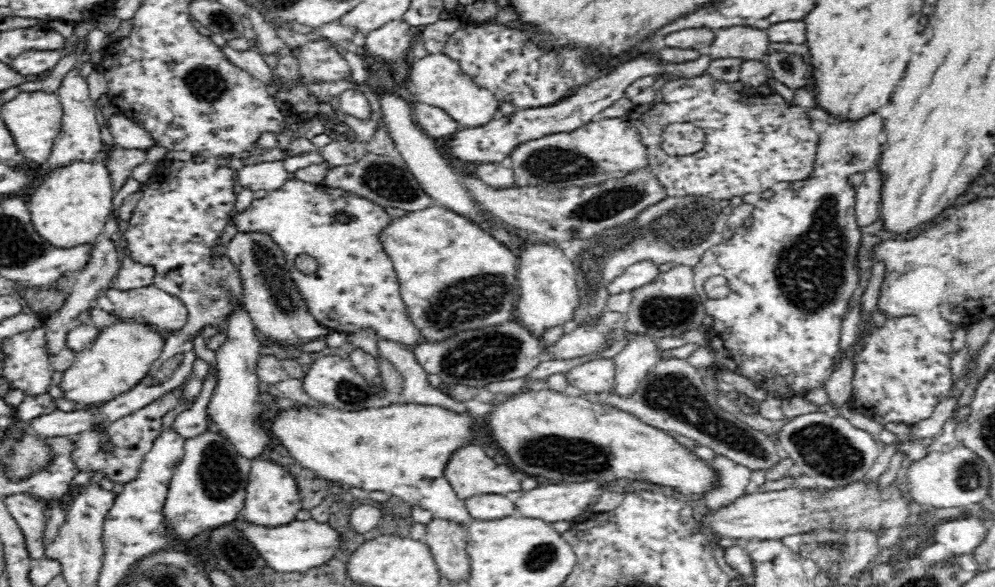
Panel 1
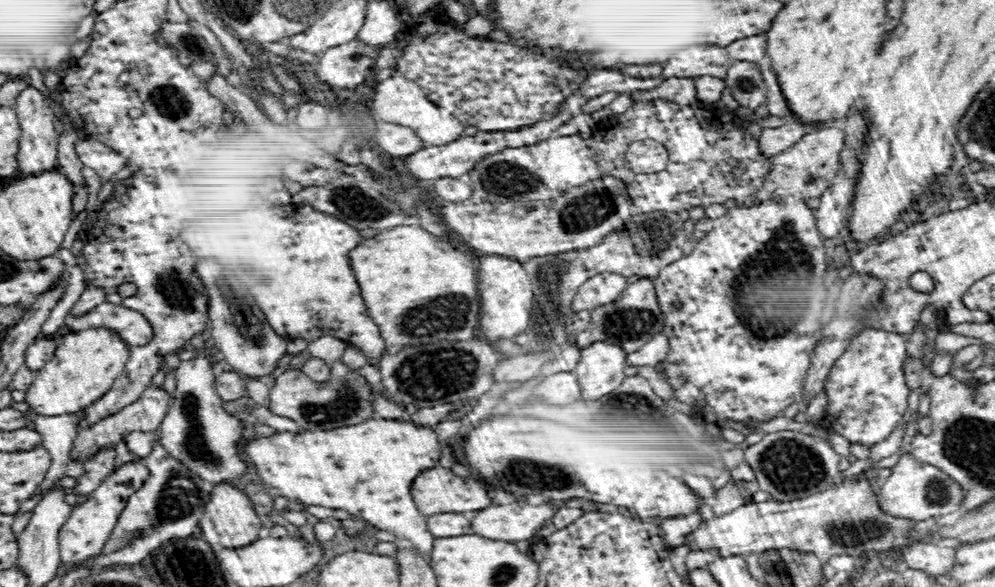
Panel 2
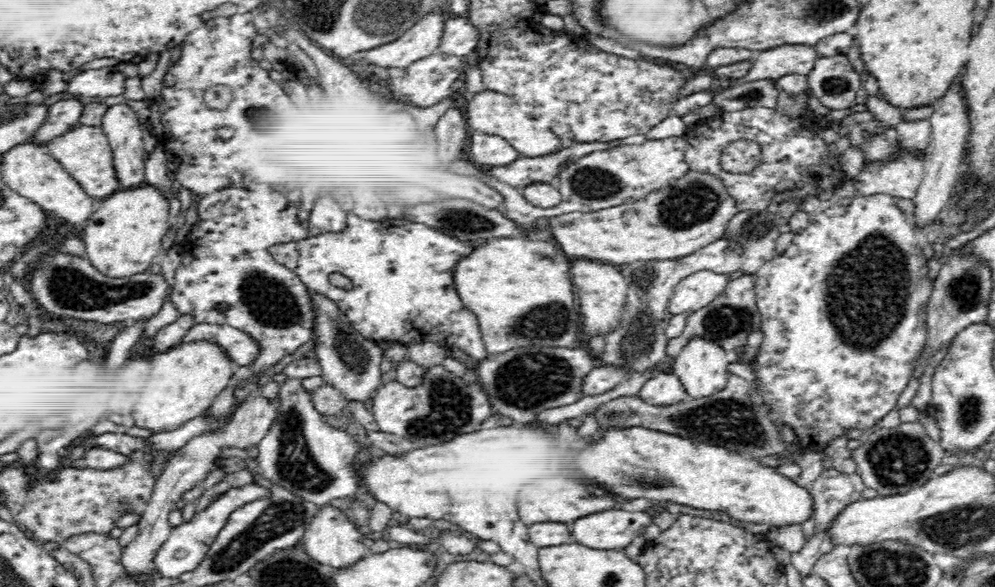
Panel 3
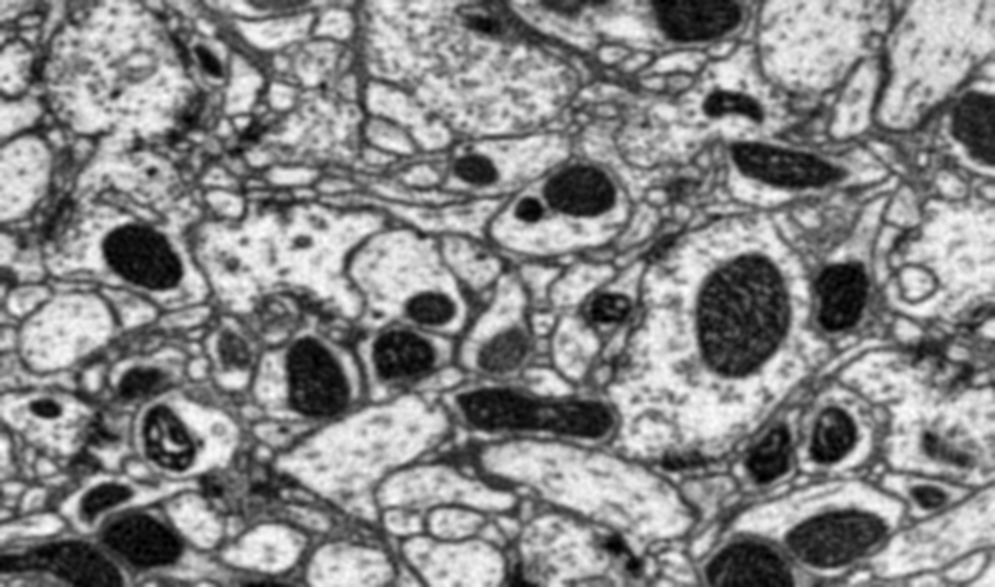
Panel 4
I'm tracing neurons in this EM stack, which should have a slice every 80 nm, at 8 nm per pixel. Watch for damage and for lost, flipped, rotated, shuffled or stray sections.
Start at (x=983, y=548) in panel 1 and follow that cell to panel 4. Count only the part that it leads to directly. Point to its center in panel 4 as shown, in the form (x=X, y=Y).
(x=968, y=568)

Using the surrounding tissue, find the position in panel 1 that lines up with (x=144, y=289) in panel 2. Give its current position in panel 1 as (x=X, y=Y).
(x=185, y=272)

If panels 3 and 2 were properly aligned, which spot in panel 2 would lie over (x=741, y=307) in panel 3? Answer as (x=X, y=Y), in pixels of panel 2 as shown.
(x=647, y=306)

